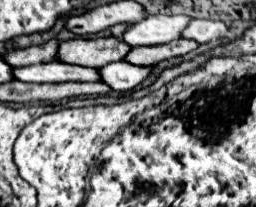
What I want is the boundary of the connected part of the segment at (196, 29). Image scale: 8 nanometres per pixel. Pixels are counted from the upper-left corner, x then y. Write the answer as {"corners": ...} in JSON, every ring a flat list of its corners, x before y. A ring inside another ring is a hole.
{"corners":[[191,20,191,24,187,24,187,28,183,30,183,38,203,44,203,42,221,40,225,32,227,32,227,26,219,20]]}

